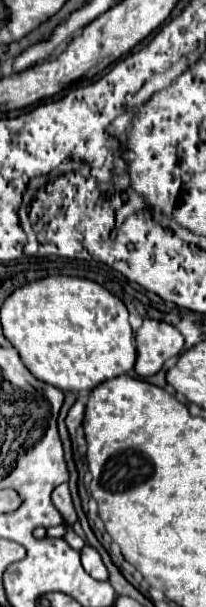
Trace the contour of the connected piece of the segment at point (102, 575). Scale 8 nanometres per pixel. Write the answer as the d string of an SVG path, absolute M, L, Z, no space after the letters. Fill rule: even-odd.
M86 545L80 551L80 555L82 555L82 567L90 577L94 577L98 581L108 581L108 569L104 567L100 553L92 545Z

